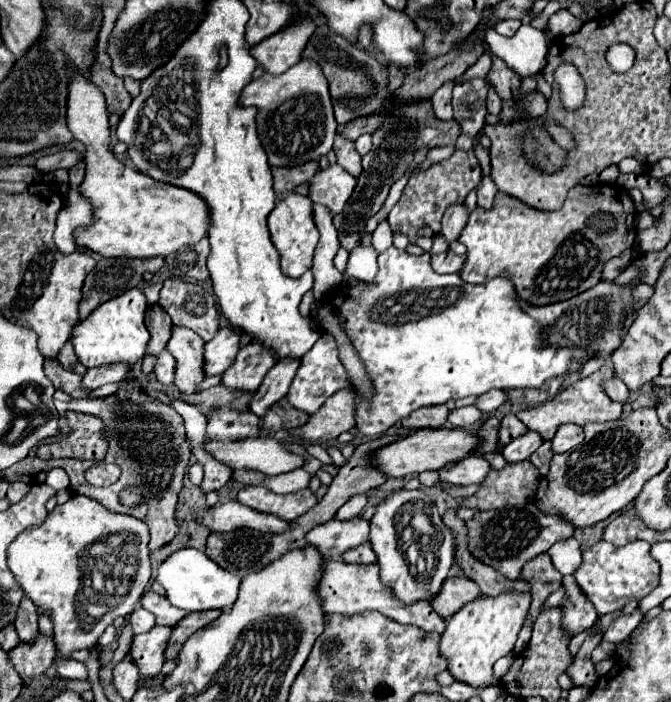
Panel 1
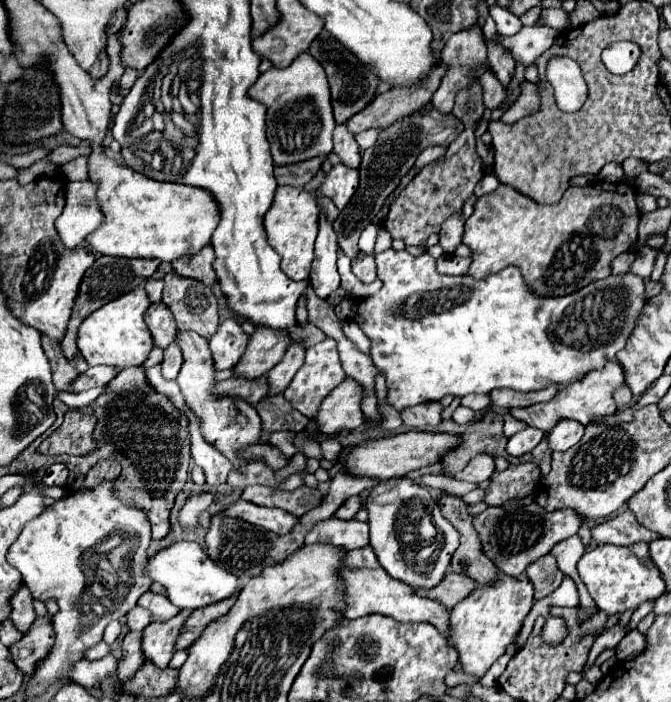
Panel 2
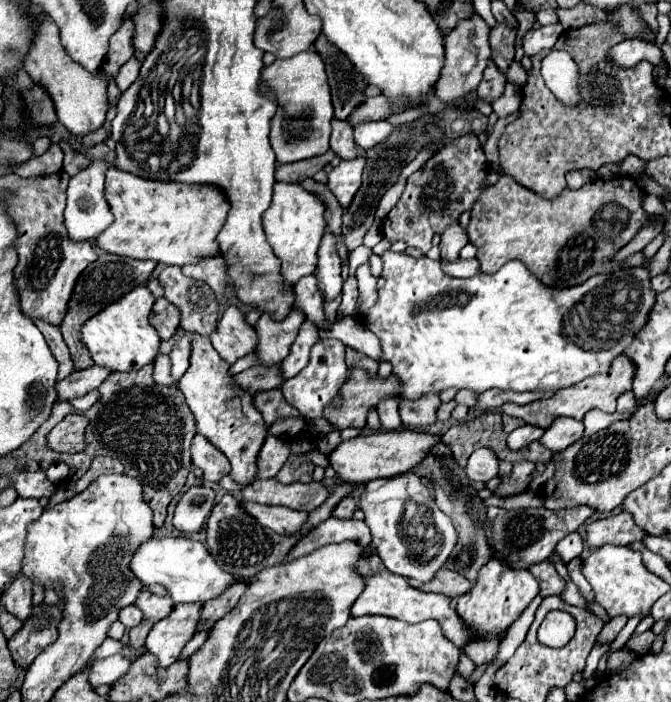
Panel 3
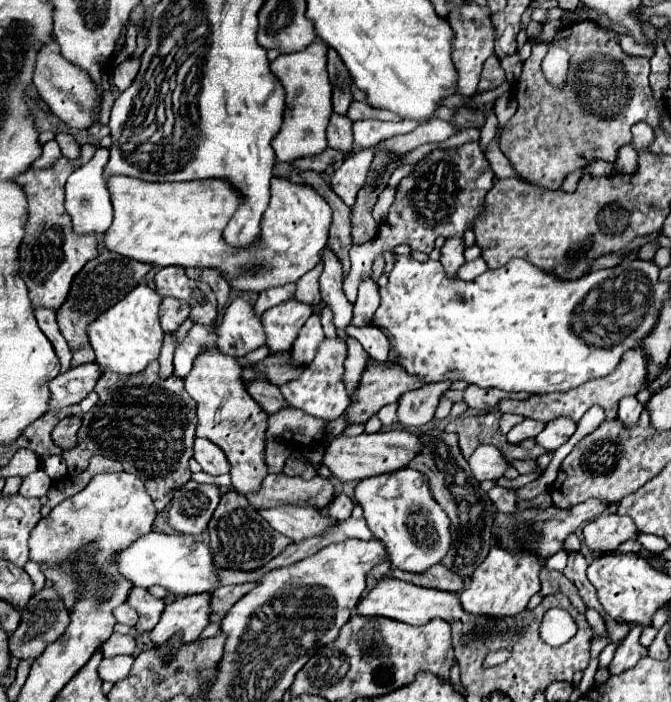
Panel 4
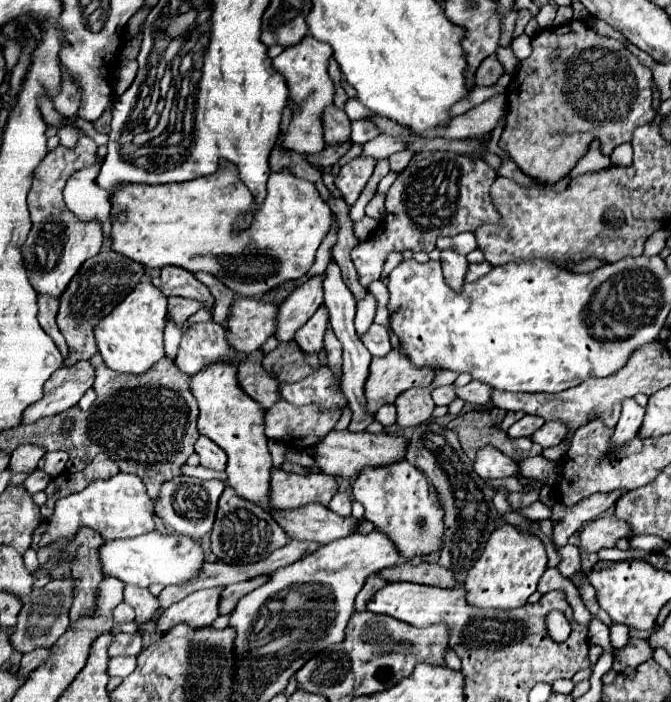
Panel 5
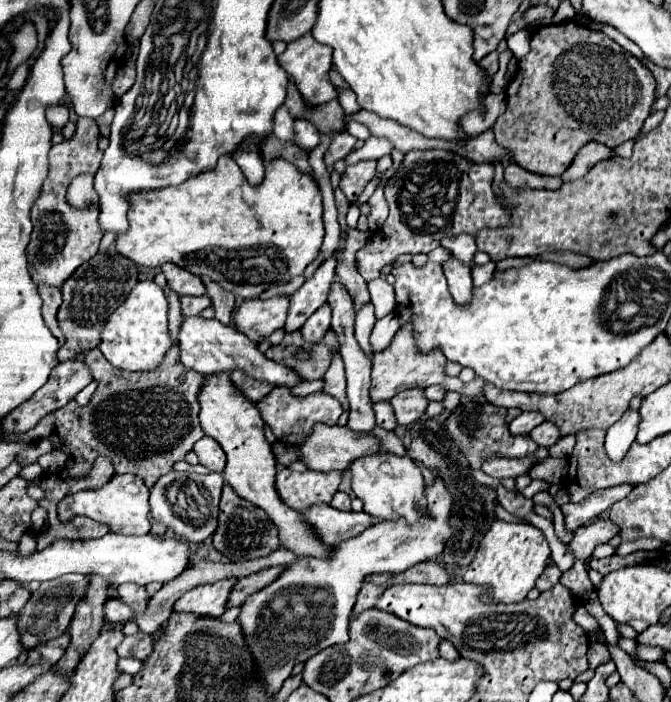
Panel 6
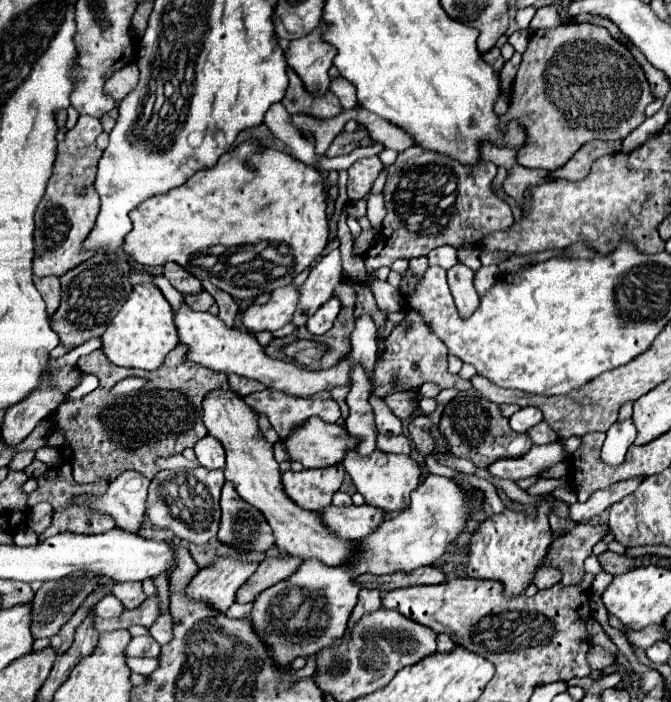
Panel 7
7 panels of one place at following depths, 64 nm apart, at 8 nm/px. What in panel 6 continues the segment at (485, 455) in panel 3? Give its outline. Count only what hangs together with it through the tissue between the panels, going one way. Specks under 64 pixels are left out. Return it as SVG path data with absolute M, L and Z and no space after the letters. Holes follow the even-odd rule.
M540 446L536 452L532 452L532 456L528 458L490 458L482 464L482 470L488 474L488 476L494 476L494 478L518 478L522 474L528 474L530 468L540 462L540 460L546 460L550 456L548 448Z

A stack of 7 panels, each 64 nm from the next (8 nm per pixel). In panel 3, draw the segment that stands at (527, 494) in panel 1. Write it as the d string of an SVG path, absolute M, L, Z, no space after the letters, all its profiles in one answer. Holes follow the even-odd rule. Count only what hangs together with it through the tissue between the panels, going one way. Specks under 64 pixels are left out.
M524 460L524 462L516 462L512 476L510 478L502 478L500 488L496 490L498 496L512 496L512 494L520 494L526 490L526 486L530 484L530 474L534 472L534 464Z

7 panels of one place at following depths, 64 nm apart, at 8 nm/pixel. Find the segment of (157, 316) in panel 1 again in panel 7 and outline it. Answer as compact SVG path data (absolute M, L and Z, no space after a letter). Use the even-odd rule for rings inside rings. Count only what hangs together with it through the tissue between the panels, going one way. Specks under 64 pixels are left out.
M202 290L202 292L198 292L198 294L188 294L188 296L184 296L184 300L186 300L194 310L208 310L208 308L214 304L212 294L208 294L206 290Z

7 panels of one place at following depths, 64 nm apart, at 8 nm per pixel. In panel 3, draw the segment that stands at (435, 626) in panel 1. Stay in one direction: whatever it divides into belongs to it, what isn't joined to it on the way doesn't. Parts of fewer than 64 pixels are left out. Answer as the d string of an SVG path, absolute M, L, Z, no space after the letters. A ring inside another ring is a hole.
M388 570L378 572L370 578L364 578L366 582L366 590L360 594L360 598L354 602L352 606L352 616L366 616L366 614L382 614L382 616L390 616L396 620L404 620L408 624L418 624L424 622L428 618L436 618L442 624L444 634L448 636L448 640L452 640L462 652L460 652L460 662L458 662L458 672L462 674L464 680L468 680L472 686L476 684L472 680L472 674L476 670L476 664L466 656L464 648L476 640L476 630L470 628L468 624L464 624L464 620L458 616L454 600L448 600L448 596L440 596L440 594L432 594L432 592L420 592L414 586L410 586L402 576L396 576Z

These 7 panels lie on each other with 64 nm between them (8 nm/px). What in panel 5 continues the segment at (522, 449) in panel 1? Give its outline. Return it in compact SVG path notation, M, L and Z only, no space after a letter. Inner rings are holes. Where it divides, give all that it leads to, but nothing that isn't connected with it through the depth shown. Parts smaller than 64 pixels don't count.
M524 416L520 418L518 422L514 422L508 430L508 436L510 438L520 438L520 436L532 436L534 430L538 430L540 426L544 424L544 418L542 416Z

